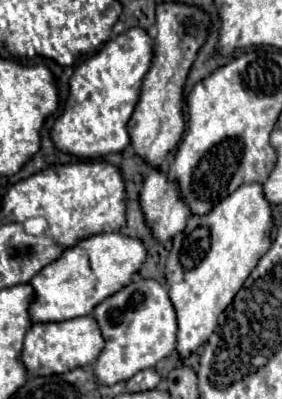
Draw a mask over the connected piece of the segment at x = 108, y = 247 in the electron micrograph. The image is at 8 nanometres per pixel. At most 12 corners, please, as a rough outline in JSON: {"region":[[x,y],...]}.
{"region":[[122,233],[78,241],[28,281],[32,323],[90,315],[138,273]]}

